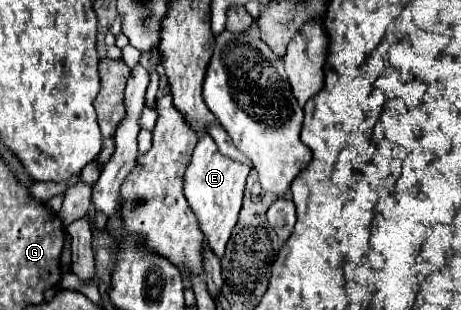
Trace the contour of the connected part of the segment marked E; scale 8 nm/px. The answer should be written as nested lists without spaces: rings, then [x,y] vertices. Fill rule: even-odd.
[[[209,134],[199,138],[193,158],[185,170],[183,194],[189,202],[189,208],[193,210],[193,214],[199,220],[201,232],[205,234],[205,240],[207,240],[207,246],[213,250],[213,254],[217,254],[217,258],[223,258],[225,246],[233,232],[233,226],[237,224],[237,214],[241,210],[243,188],[245,188],[249,170],[251,170],[249,166],[221,156],[215,142],[209,138]]]

